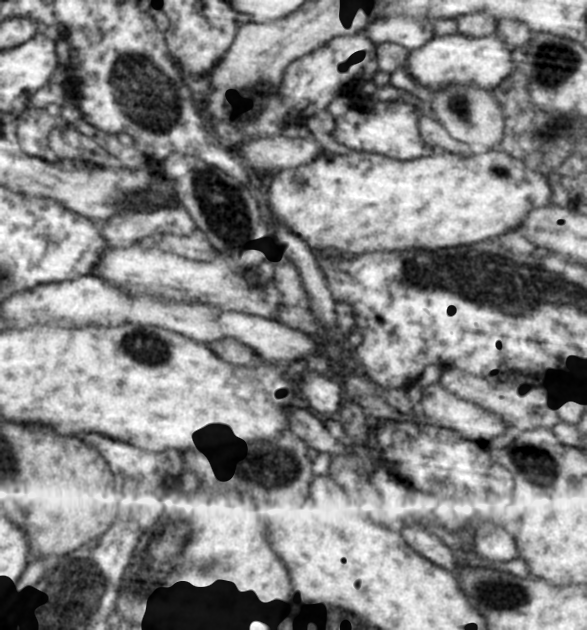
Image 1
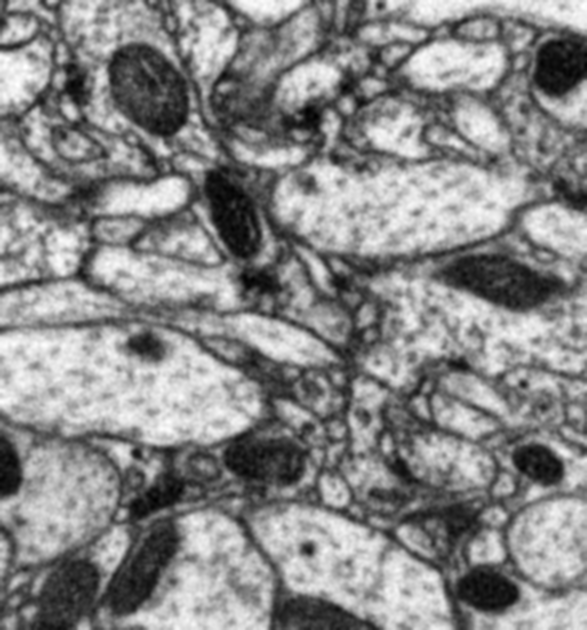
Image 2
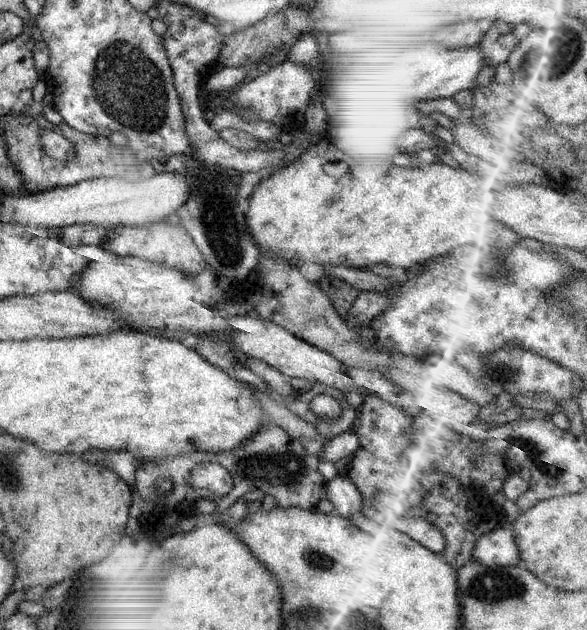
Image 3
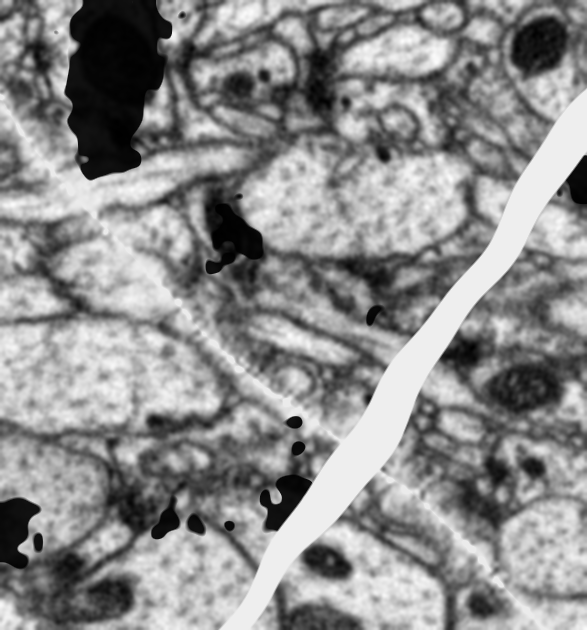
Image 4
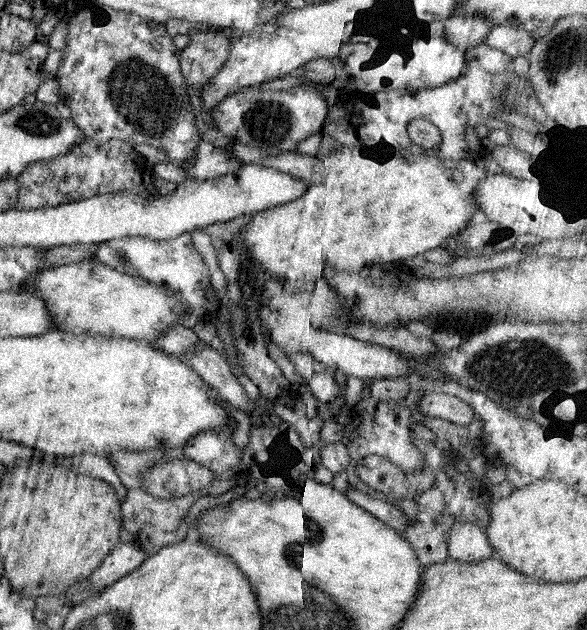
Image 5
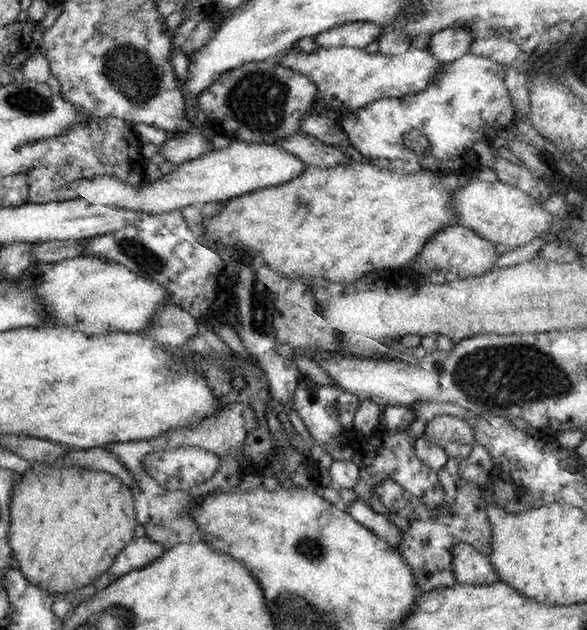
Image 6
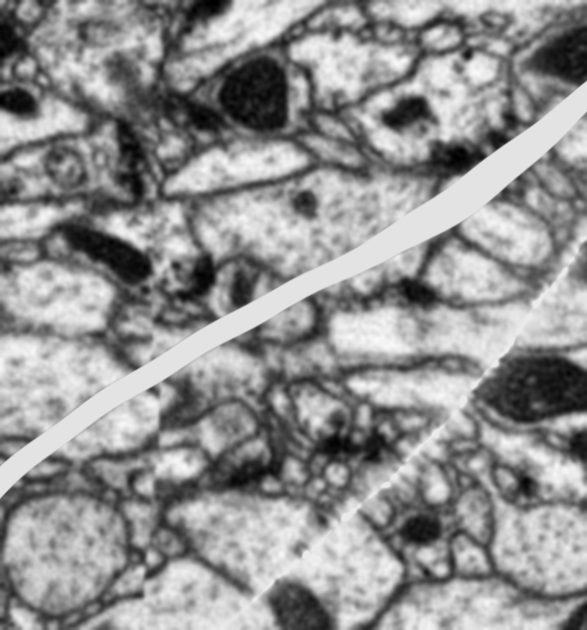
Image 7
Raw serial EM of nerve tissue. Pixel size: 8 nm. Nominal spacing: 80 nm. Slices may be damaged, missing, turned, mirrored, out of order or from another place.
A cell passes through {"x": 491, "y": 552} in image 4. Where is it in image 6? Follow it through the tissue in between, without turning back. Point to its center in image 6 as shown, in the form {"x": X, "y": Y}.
{"x": 470, "y": 566}

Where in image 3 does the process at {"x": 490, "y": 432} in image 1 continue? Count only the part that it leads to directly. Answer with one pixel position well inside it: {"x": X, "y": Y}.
{"x": 445, "y": 408}

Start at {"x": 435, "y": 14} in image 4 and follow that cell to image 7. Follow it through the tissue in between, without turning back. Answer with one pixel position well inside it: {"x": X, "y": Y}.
{"x": 441, "y": 37}

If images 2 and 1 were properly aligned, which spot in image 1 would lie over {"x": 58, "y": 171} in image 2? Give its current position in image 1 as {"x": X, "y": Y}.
{"x": 52, "y": 171}

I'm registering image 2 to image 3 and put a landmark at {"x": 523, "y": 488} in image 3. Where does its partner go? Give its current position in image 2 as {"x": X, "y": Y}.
{"x": 507, "y": 490}

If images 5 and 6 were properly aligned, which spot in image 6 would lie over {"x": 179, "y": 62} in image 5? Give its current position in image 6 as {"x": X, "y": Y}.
{"x": 169, "y": 41}

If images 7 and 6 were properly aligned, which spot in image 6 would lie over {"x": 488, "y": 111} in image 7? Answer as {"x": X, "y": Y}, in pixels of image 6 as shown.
{"x": 490, "y": 118}

